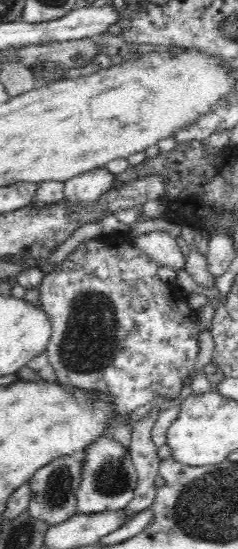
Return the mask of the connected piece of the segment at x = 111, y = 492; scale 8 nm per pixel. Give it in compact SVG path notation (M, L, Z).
M106 435L99 436L91 446L85 448L84 477L77 490L77 512L96 513L104 510L125 508L133 500L138 484L138 472L133 464L129 450Z

